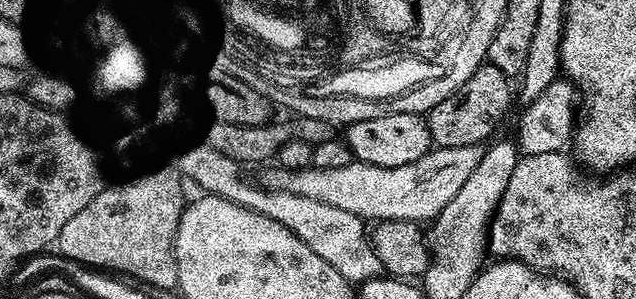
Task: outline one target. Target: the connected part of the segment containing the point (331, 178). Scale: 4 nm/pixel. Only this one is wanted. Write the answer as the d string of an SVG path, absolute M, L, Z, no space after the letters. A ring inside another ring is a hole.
M464 145L463 147L434 147L420 161L412 161L412 165L396 165L396 169L388 169L378 165L368 165L352 161L344 165L344 169L320 169L313 165L303 171L289 171L279 165L270 165L265 168L261 186L268 191L283 191L284 193L294 193L296 197L308 197L312 201L322 201L324 205L332 205L336 209L344 209L353 215L359 215L363 221L381 221L383 219L410 219L413 223L421 224L422 219L433 221L435 217L460 193L464 181L468 181L468 176L476 170L476 165L480 165L480 157L483 148Z

